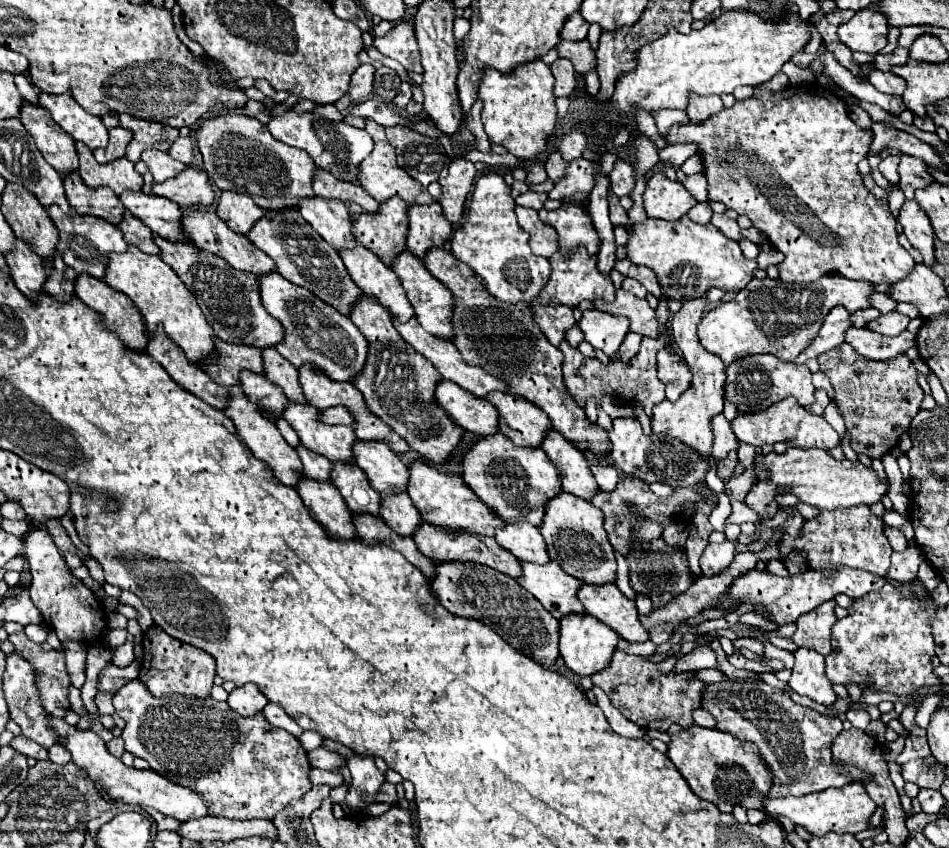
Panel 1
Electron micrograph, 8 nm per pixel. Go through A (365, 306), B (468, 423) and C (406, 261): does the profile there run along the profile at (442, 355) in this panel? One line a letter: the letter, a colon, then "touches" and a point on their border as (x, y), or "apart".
A: touches (417, 350)
B: touches (463, 388)
C: touches (430, 332)

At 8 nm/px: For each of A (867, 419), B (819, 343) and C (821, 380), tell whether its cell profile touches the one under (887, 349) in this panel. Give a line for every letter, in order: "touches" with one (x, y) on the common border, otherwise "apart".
A: touches (870, 358)
B: touches (845, 333)
C: apart

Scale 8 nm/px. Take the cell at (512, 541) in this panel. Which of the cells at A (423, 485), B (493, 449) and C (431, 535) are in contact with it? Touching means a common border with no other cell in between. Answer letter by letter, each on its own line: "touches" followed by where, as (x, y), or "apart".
A: touches (498, 529)
B: touches (523, 521)
C: touches (507, 550)

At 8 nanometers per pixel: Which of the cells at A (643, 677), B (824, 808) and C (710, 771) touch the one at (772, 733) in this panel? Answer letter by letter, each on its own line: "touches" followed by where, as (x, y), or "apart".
A: touches (703, 696)
B: touches (815, 792)
C: touches (759, 753)

